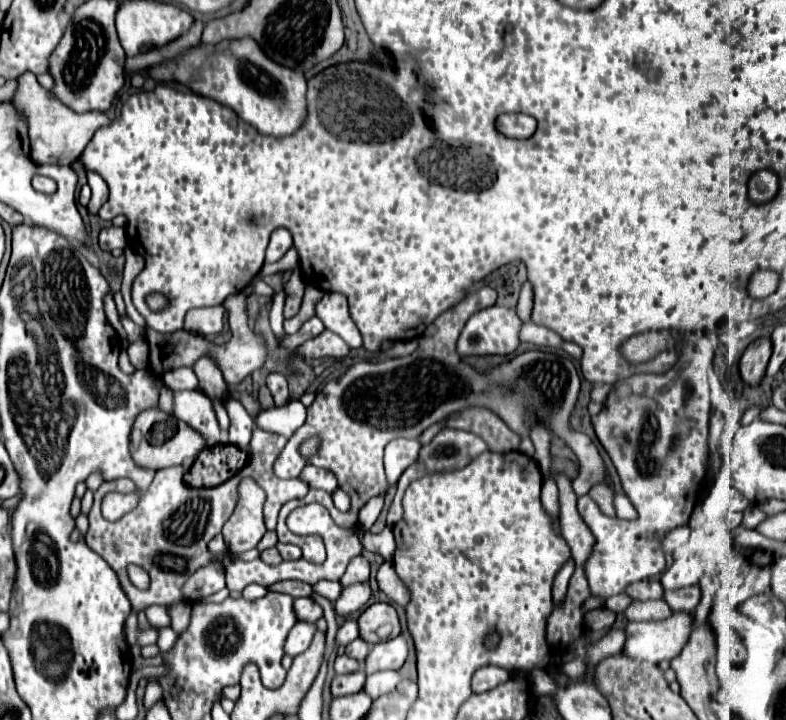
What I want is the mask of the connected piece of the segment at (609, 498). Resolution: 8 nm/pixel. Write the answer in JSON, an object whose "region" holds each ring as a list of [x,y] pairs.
{"region":[[[593,486],[589,496],[599,504],[599,508],[603,508],[603,512],[607,512],[607,516],[615,516],[615,506],[613,506],[613,490],[609,486]]]}

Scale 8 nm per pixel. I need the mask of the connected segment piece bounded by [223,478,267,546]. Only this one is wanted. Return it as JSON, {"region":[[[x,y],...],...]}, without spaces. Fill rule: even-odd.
{"region":[[[243,478],[237,492],[239,492],[237,506],[231,518],[225,522],[223,530],[249,530],[249,542],[257,546],[257,542],[267,532],[263,522],[265,492],[253,478]]]}

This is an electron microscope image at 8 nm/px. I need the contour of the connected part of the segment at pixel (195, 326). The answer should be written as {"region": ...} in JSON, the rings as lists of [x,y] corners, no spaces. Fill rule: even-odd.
{"region":[[[213,306],[213,308],[199,308],[191,310],[185,316],[185,330],[199,334],[199,336],[213,336],[223,330],[223,316],[225,308],[223,306]]]}

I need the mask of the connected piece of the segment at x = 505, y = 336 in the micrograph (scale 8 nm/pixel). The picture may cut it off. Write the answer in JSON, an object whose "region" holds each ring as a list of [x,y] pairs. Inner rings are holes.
{"region":[[[489,306],[467,320],[457,352],[459,356],[507,356],[519,346],[519,328],[521,320],[513,308]]]}

